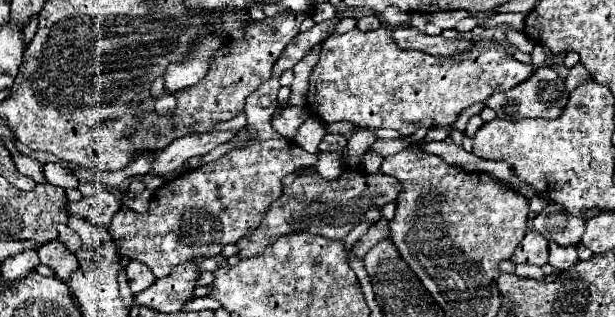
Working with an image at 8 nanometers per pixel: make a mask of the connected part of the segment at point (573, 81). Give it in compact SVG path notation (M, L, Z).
M578 63L576 67L572 67L572 69L570 69L568 77L564 79L564 83L566 83L566 91L568 91L568 93L570 93L570 91L574 91L580 83L584 83L584 81L588 81L588 79L590 79L588 71Z

